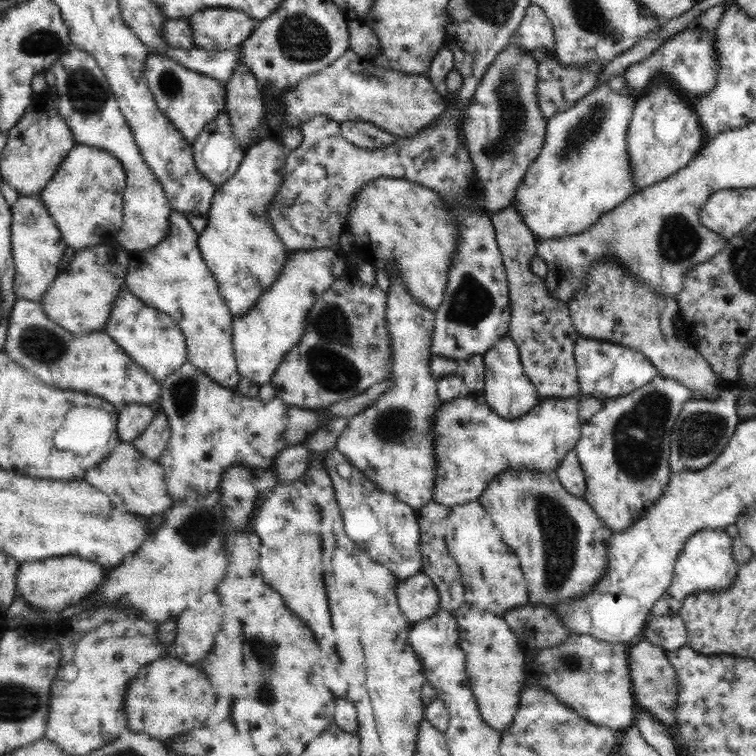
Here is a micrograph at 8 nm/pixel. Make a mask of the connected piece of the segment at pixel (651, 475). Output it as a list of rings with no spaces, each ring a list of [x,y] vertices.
[[[659,374],[630,394],[604,399],[579,393],[576,398],[581,435],[574,449],[584,471],[587,486],[583,500],[610,530],[614,533],[622,532],[642,518],[646,509],[656,503],[666,490],[672,471],[669,467],[672,429],[684,403],[691,398],[690,393],[688,388],[676,379]]]

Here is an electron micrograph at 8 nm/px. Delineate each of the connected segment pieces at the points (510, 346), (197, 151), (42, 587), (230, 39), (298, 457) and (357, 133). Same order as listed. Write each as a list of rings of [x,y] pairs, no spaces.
[[[509,337],[498,339],[484,354],[485,385],[481,399],[502,418],[514,419],[530,412],[542,399],[524,372],[516,343]]]
[[[225,108],[200,131],[191,147],[200,174],[218,187],[232,178],[245,155],[245,149],[230,126]]]
[[[70,554],[63,558],[48,557],[40,561],[23,562],[16,573],[17,594],[32,608],[60,612],[96,590],[104,574],[102,565]]]
[[[214,7],[197,10],[189,17],[195,46],[233,52],[255,30],[256,20],[241,10]]]
[[[294,445],[279,451],[272,468],[279,484],[294,483],[302,479],[309,467],[311,448],[306,445]]]
[[[366,121],[341,122],[339,127],[341,128],[342,136],[348,142],[364,150],[384,148],[394,144],[394,141],[398,139],[395,135],[379,129],[375,124]]]

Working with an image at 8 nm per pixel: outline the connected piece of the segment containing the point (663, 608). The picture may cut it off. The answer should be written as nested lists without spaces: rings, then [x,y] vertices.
[[[704,529],[695,532],[682,547],[676,559],[672,584],[667,593],[659,598],[651,608],[653,616],[670,616],[679,614],[683,600],[695,592],[720,592],[726,590],[736,580],[738,572],[732,554],[733,539],[725,529]]]

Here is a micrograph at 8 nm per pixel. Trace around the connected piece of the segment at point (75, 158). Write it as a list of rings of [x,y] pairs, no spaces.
[[[75,144],[38,198],[56,223],[67,247],[74,250],[108,245],[122,227],[126,173],[122,163],[105,150]]]

